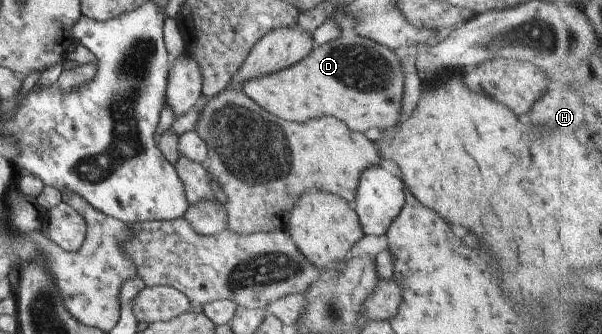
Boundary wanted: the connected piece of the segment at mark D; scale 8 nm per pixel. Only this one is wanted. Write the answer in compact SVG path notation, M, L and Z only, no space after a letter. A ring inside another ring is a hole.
M345 30L343 35L314 49L297 64L261 78L251 78L241 84L241 91L273 116L288 122L335 117L360 133L378 128L385 130L401 119L403 74L401 60L395 51L374 40Z

